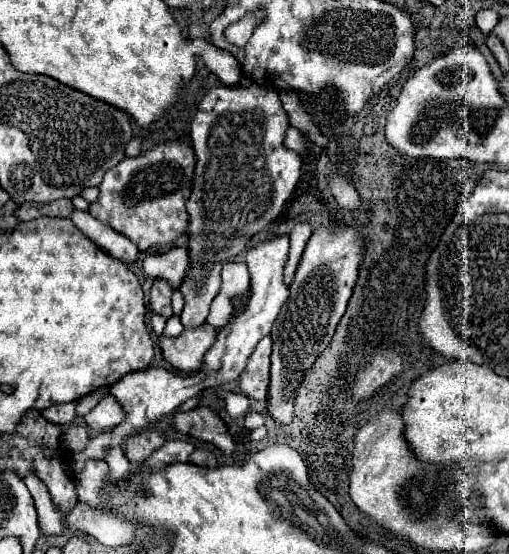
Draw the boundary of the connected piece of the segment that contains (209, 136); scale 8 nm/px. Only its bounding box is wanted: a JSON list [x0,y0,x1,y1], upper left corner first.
[180,85,302,327]

